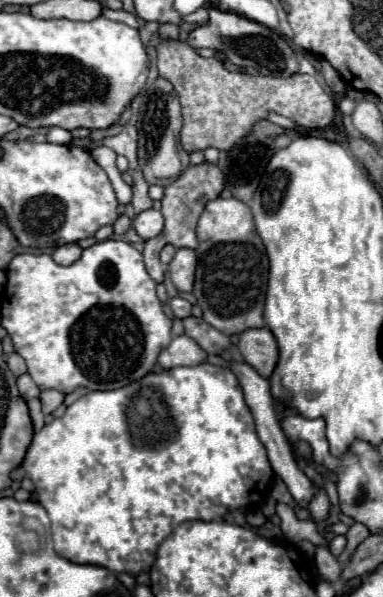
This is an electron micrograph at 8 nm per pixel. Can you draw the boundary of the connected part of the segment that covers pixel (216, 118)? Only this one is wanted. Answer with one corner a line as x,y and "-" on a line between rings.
181,41
159,43
157,67
159,75
171,81
179,95
183,109
181,145
189,153
207,147
229,151
251,131
253,123
265,119
269,111
289,117
307,129
327,127
335,115
333,97
329,97
329,93
325,93
325,89
315,79
301,73
291,77
253,77
247,73
231,73
219,61
215,61
215,57
199,57
187,43

